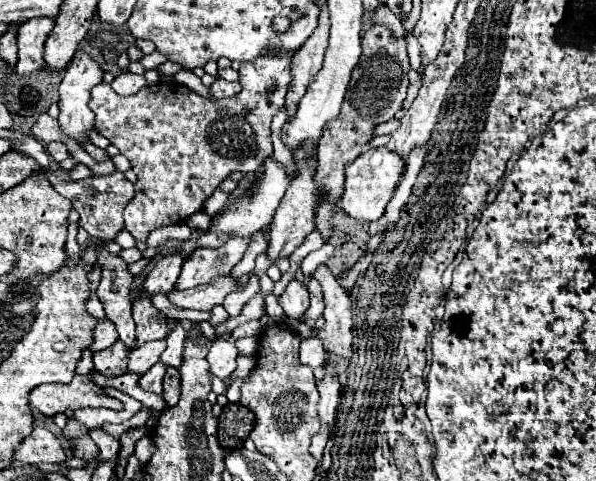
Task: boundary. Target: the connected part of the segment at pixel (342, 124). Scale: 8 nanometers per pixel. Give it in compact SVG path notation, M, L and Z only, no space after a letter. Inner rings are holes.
M375 24L365 32L361 46L363 46L363 54L351 74L351 82L347 88L347 98L343 100L341 106L341 114L337 116L337 120L327 122L317 148L319 162L317 162L315 184L327 192L323 196L323 202L317 206L317 230L323 234L325 240L331 234L329 220L331 220L333 204L339 200L339 194L343 194L345 166L351 164L363 152L367 142L373 138L373 128L381 122L391 120L395 112L401 110L409 88L409 54L407 54L407 42L403 38L395 40L393 32L387 26Z

